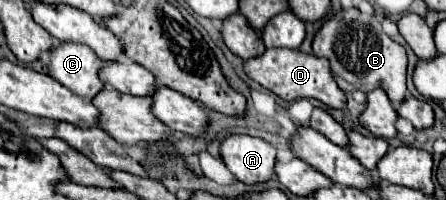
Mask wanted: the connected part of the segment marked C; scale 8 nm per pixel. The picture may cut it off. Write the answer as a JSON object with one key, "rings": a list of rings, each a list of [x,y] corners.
{"rings":[[[63,41],[49,51],[49,75],[79,97],[91,99],[103,89],[97,77],[101,65],[103,61],[83,43]]]}

